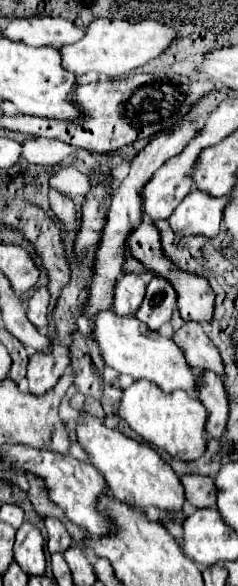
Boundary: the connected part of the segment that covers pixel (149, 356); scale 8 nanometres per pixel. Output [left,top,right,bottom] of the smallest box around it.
[94,310,200,394]

